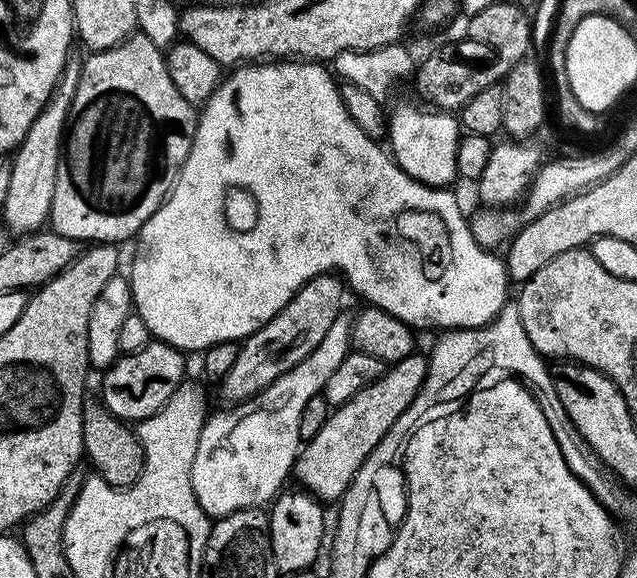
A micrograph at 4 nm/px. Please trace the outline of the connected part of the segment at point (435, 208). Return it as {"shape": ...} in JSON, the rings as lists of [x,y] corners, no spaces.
{"shape":[[[299,59],[245,63],[233,68],[229,72],[232,74],[229,77],[227,74],[221,80],[214,95],[199,110],[190,155],[180,168],[180,176],[176,178],[168,200],[140,229],[135,242],[136,258],[132,261],[132,273],[130,272],[132,304],[155,340],[164,341],[181,351],[203,351],[223,341],[243,342],[244,338],[256,333],[267,321],[274,319],[274,315],[278,315],[278,311],[282,311],[282,307],[286,307],[286,303],[292,300],[295,293],[310,279],[333,271],[342,275],[351,292],[353,289],[358,296],[365,297],[369,306],[386,310],[416,331],[477,329],[495,321],[509,300],[510,278],[507,267],[499,256],[492,254],[495,252],[476,242],[469,218],[464,218],[455,195],[451,193],[453,190],[448,187],[422,185],[403,173],[395,160],[385,150],[385,154],[380,150],[381,142],[368,138],[361,127],[354,123],[354,119],[343,105],[337,78],[328,69],[324,69],[327,68],[323,64]]]}

